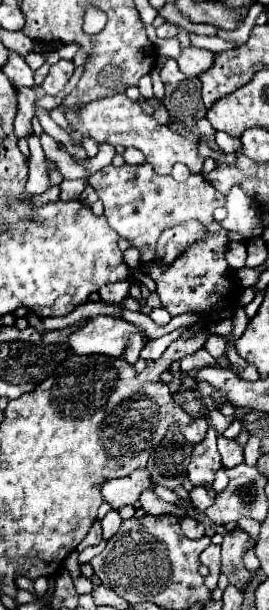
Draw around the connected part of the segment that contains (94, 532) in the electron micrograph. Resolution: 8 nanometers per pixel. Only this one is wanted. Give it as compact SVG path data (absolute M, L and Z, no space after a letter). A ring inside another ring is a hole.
M94 521L92 523L92 527L90 527L90 531L88 531L88 535L80 541L80 545L76 547L78 551L84 551L86 547L92 547L92 545L98 545L102 541L102 529L100 529L100 523L98 521Z

